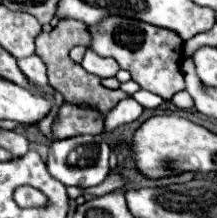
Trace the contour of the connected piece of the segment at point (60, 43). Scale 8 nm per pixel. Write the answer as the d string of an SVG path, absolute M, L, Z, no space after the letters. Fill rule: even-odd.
M60 20L58 26L52 32L42 32L36 38L36 54L46 62L48 66L48 82L52 88L60 90L64 100L68 102L88 102L90 106L98 108L100 112L108 112L112 106L116 106L116 102L120 102L122 98L126 98L126 92L122 90L108 90L100 84L100 78L94 74L88 74L80 64L72 62L68 52L72 46L82 44L82 40L90 40L90 30L84 22L78 20Z

